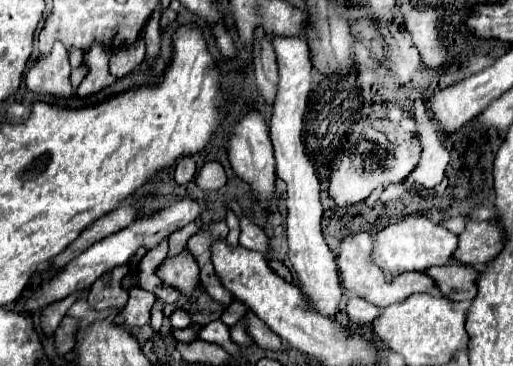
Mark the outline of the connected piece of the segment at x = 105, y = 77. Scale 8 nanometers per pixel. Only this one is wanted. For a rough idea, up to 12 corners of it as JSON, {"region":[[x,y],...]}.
{"region":[[110,53],[84,55],[88,75],[76,89],[88,99],[118,81],[108,71]]}

